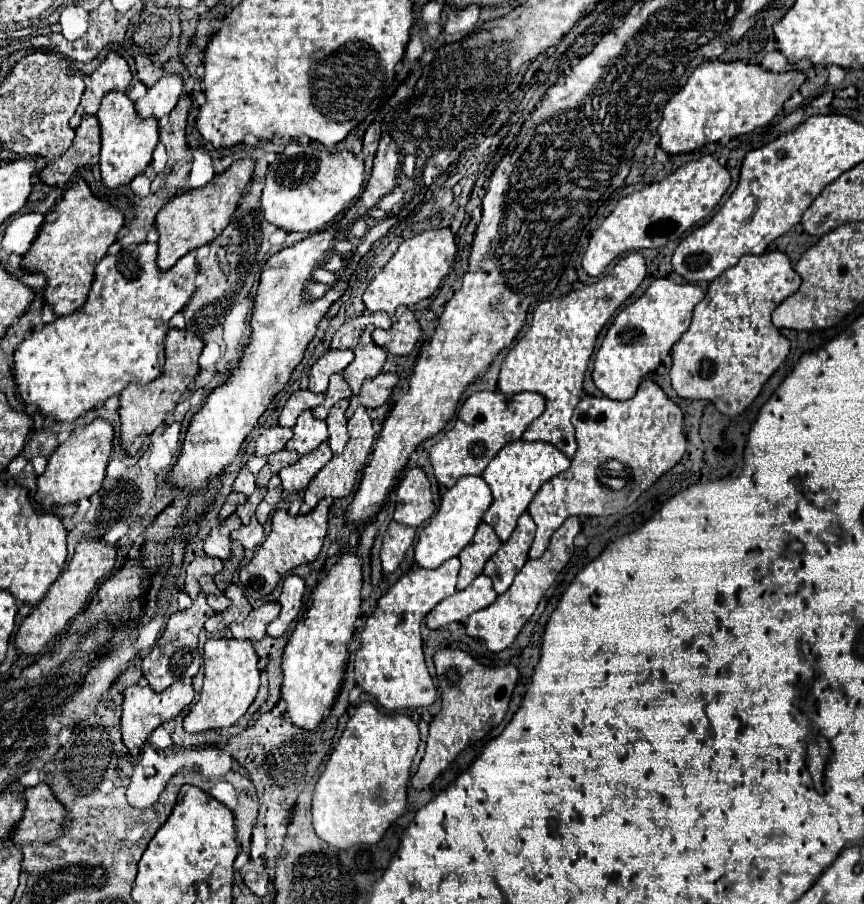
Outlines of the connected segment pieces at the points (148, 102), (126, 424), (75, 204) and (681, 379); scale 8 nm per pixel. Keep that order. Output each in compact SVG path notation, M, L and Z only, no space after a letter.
M165 74L147 90L141 100L135 102L135 108L141 118L163 118L177 106L181 90L183 78L179 74Z
M171 328L167 332L165 338L165 366L159 378L155 378L149 384L129 384L123 392L121 392L121 406L119 406L119 414L121 414L121 444L123 450L127 454L135 454L143 442L149 438L149 434L165 422L165 416L169 412L175 410L179 398L187 392L187 386L193 382L197 370L199 370L199 354L203 350L203 342L187 332L187 330L177 330Z
M81 176L71 180L63 200L45 214L39 236L23 256L21 264L27 270L45 274L45 300L53 306L57 316L67 316L87 302L87 294L95 278L93 268L107 254L107 248L117 240L121 226L123 212L117 206L97 198Z
M765 252L761 256L743 256L733 268L717 276L705 294L705 298L695 306L689 330L673 346L673 366L671 382L679 398L709 400L725 416L741 414L761 392L767 378L781 366L789 354L789 340L771 324L771 312L787 296L797 292L801 286L801 276L793 270L791 260L783 252Z

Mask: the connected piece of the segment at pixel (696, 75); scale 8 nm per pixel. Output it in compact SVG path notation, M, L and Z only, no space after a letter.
M707 60L695 68L687 84L665 104L663 120L657 128L659 146L667 154L685 154L723 136L749 134L759 126L767 126L803 82L803 72L775 74L757 64Z

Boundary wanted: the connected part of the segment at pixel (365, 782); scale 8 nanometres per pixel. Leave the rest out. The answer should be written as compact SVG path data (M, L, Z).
M371 702L359 704L347 726L343 736L339 738L333 754L329 756L317 784L313 790L313 828L321 840L327 844L347 850L355 844L377 844L385 830L403 814L407 806L407 782L409 768L415 758L419 746L419 728L405 714L381 714Z

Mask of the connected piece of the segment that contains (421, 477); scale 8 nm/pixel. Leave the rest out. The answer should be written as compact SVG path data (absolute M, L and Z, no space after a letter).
M411 468L397 486L395 522L419 528L431 518L435 504L431 500L431 484L421 468Z

